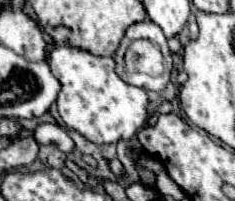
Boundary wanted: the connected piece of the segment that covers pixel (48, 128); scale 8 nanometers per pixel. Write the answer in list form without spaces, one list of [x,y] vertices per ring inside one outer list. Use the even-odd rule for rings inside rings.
[[[41,123],[37,125],[37,129],[33,131],[33,137],[39,145],[49,145],[55,143],[63,153],[73,151],[73,141],[67,135],[65,129],[61,129],[57,123]]]

